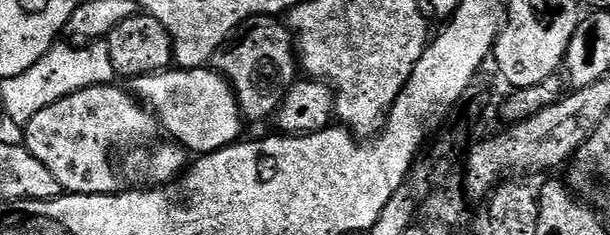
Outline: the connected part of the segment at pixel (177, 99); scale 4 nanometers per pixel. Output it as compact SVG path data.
M169 68L159 74L142 74L131 79L130 90L154 111L159 123L185 151L193 155L213 154L241 137L240 104L228 81L211 68L182 70Z

